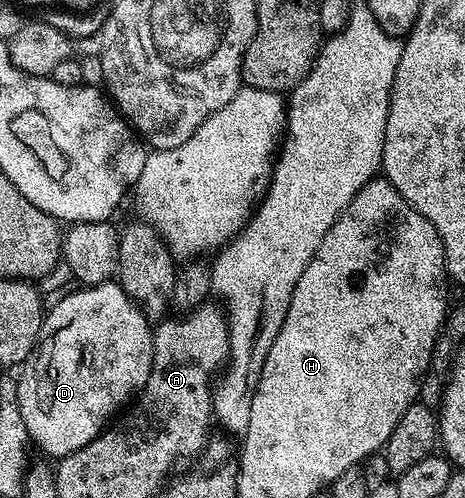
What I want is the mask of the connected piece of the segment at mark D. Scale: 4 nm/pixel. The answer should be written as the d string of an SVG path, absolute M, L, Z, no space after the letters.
M109 280L97 286L76 289L80 290L66 295L53 310L51 307L45 313L40 341L18 374L18 405L25 420L26 432L29 439L35 445L37 442L52 460L78 452L78 448L90 444L90 440L100 435L117 417L116 409L124 405L127 407L134 396L144 389L146 380L150 380L154 360L153 323L128 297L119 281Z

